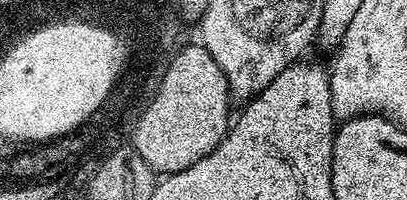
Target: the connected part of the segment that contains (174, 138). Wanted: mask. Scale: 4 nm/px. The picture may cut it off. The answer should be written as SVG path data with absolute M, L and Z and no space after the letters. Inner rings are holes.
M190 44L185 52L181 52L181 59L172 67L171 74L165 76L161 97L141 118L140 137L135 142L139 151L147 154L156 175L166 176L193 168L197 160L209 156L226 136L232 117L231 105L231 89L217 60L213 60L201 44Z

